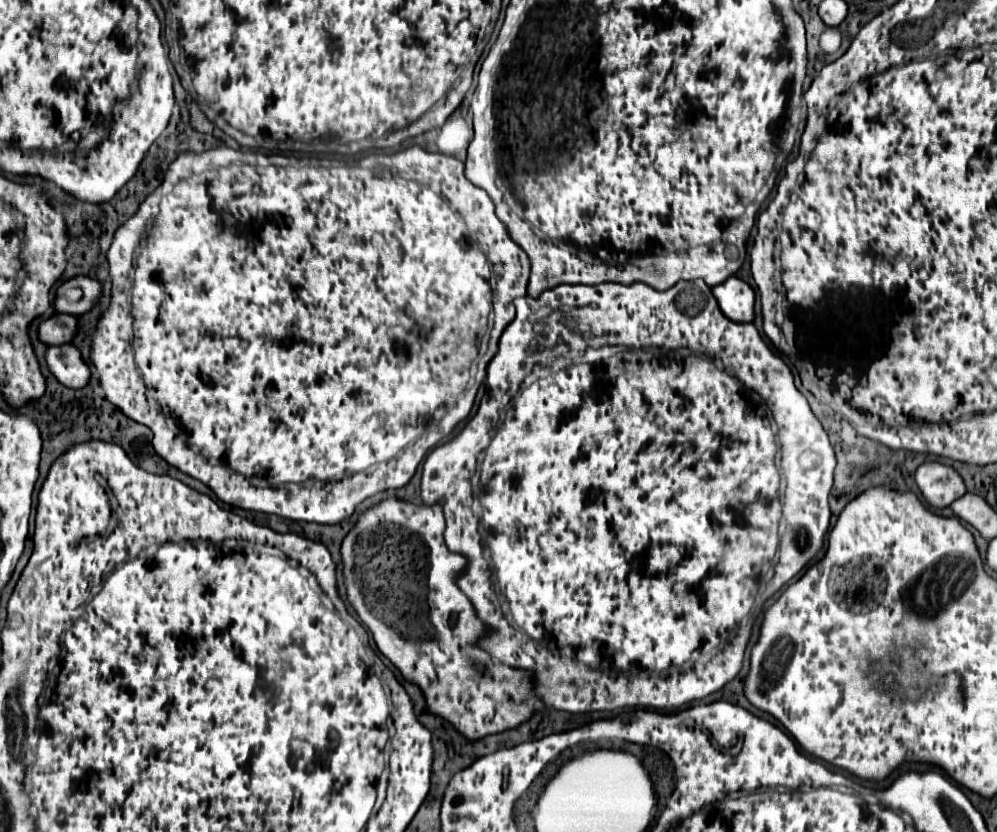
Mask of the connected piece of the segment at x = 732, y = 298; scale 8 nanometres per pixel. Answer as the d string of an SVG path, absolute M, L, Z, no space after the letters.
M730 276L726 282L712 288L720 310L734 322L752 322L754 290L740 278Z

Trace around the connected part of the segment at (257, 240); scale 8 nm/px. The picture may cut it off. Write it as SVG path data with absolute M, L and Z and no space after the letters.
M224 144L204 152L192 152L192 150L190 152L182 152L170 164L168 172L164 173L162 184L140 204L138 212L126 224L122 224L116 230L114 240L112 240L110 250L108 250L106 256L108 256L108 264L110 264L108 270L110 270L110 280L112 280L112 296L110 296L110 306L98 318L96 334L90 338L90 360L96 366L100 388L104 392L104 396L118 410L122 410L128 418L132 418L132 420L136 420L140 424L146 424L154 432L154 442L152 444L154 444L154 450L156 450L158 456L162 456L168 464L176 466L178 470L190 474L192 478L204 482L222 502L226 502L230 506L236 506L236 508L244 508L244 510L276 514L276 516L282 516L282 518L288 518L288 520L304 520L304 522L318 522L318 524L338 524L338 522L350 518L354 514L356 506L360 502L364 502L366 498L370 498L370 496L374 496L378 492L390 490L390 488L406 486L410 482L410 478L414 476L418 464L426 456L426 452L430 448L438 446L446 436L452 434L452 430L460 422L469 417L468 414L470 414L470 408L473 407L476 396L474 398L462 398L462 390L472 386L474 376L478 372L478 364L489 348L489 341L498 340L499 344L504 328L514 320L514 298L526 294L526 284L528 284L528 276L530 276L530 262L528 262L526 252L512 240L506 224L496 216L496 206L494 206L494 200L488 196L488 192L478 188L478 186L474 186L466 178L464 162L460 162L454 156L440 154L440 152L426 152L418 144L412 144L412 146L400 150L400 152L392 154L392 156L371 153L356 162L347 162L347 166L337 164L336 159L321 159L309 156L296 158L296 156L288 156L282 153L264 154L258 150L234 150Z

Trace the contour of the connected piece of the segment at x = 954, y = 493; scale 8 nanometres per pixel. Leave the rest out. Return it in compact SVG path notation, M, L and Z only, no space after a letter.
M924 462L918 466L914 480L926 502L934 508L946 508L966 494L966 486L958 472L940 462Z

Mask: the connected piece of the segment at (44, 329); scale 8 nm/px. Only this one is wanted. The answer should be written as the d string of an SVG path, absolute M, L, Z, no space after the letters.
M54 314L38 324L38 340L46 346L66 344L76 334L76 316Z

